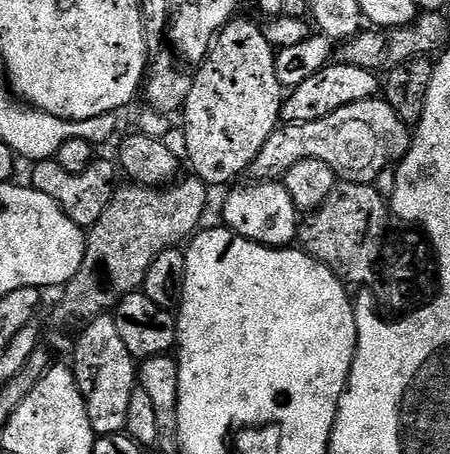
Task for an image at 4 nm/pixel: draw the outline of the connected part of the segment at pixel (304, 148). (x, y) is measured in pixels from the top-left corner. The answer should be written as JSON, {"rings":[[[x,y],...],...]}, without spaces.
{"rings":[[[384,97],[364,98],[355,104],[347,104],[335,112],[323,116],[323,120],[286,122],[278,125],[277,130],[271,132],[271,136],[267,136],[267,144],[263,144],[263,148],[259,148],[259,156],[255,156],[255,160],[249,165],[247,174],[248,177],[251,176],[250,179],[253,182],[281,180],[284,179],[288,170],[295,168],[295,164],[299,164],[299,160],[314,158],[315,160],[323,160],[323,164],[327,164],[333,169],[333,173],[342,182],[368,182],[373,184],[376,183],[377,177],[384,170],[390,169],[404,158],[405,153],[409,151],[410,141],[410,123],[404,122],[395,112],[395,108],[391,108],[391,104],[385,102]]]}

